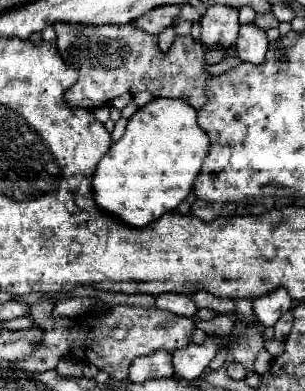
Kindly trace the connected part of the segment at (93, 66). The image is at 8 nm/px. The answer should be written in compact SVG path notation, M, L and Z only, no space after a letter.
M57 23L55 25L57 33L57 49L63 57L63 61L79 71L79 81L73 85L71 93L67 93L69 105L71 107L87 107L87 109L97 109L101 105L107 105L113 97L121 93L139 93L139 91L149 91L155 97L171 97L171 99L185 99L191 107L199 109L207 101L205 97L205 83L209 75L205 73L207 63L203 59L203 47L199 43L193 43L193 55L189 49L171 49L169 53L161 53L157 47L157 37L139 31L135 25L85 25L85 27L73 27L69 23Z

